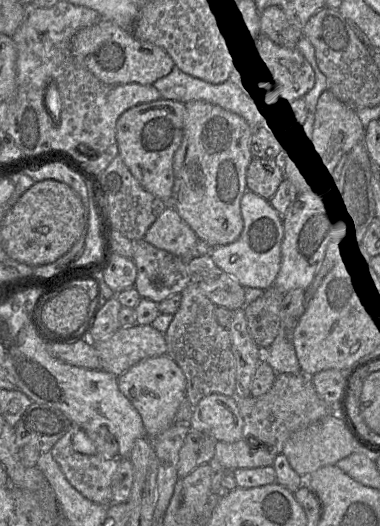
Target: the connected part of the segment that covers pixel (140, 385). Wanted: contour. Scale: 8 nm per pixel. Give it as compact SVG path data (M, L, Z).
M167 354L146 358L117 377L118 388L140 414L150 439L166 430L186 399L186 380L177 363Z

